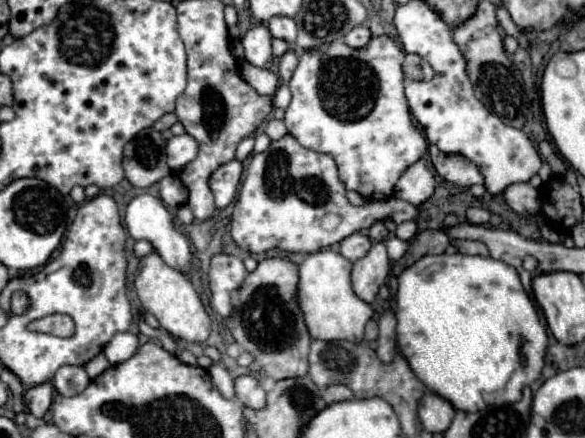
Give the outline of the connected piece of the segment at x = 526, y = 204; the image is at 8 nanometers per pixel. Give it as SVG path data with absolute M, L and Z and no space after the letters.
M529 182L511 184L503 190L507 204L521 216L539 214L541 212L541 194Z

